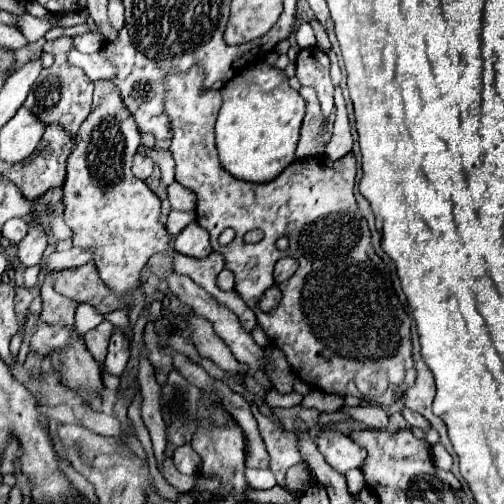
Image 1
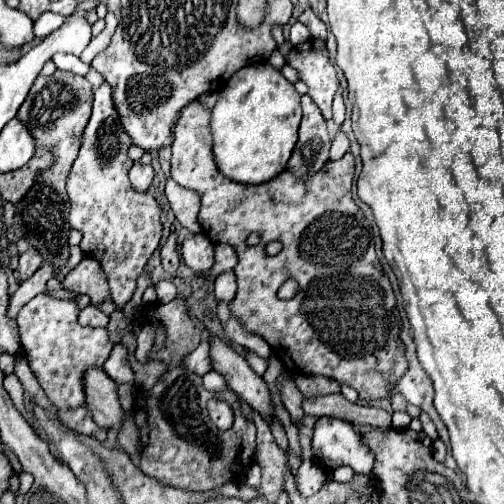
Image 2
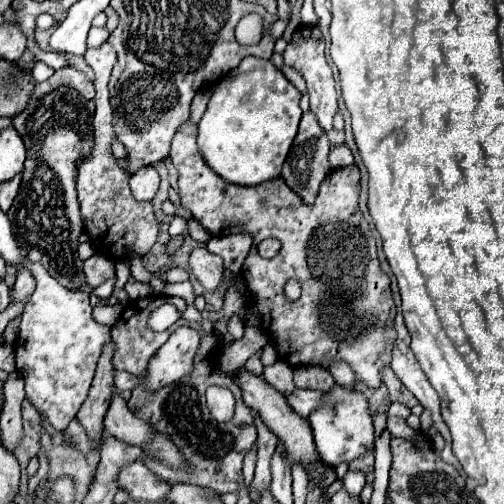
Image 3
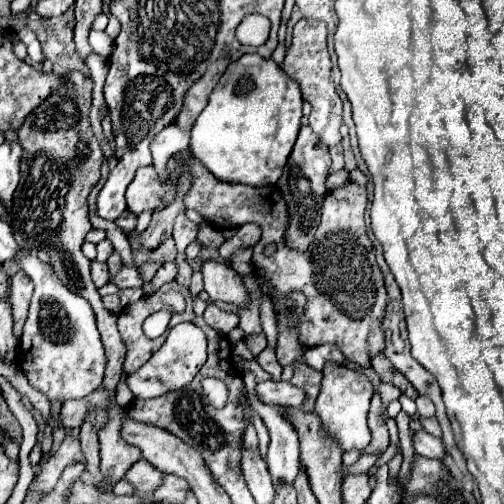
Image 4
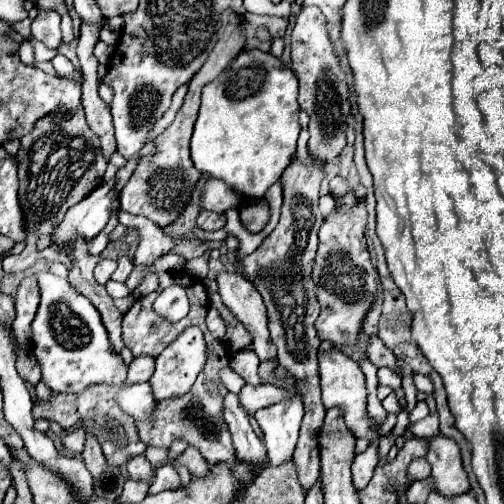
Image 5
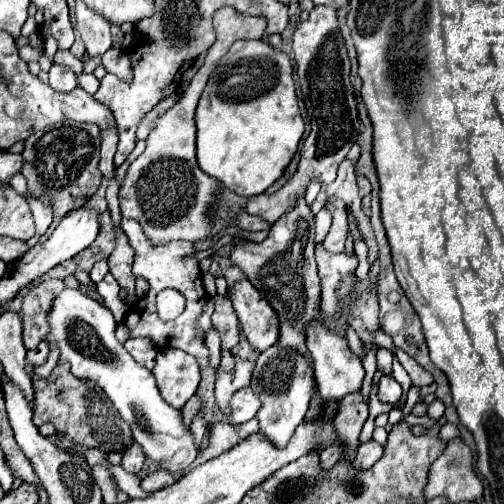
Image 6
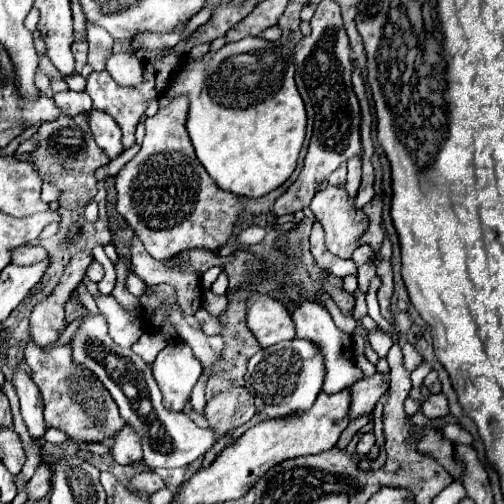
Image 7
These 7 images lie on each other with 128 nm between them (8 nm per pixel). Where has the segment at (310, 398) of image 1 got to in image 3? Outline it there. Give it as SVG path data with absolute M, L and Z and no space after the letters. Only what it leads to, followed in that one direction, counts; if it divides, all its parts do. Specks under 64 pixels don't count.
M294 368L294 384L296 388L330 392L334 386L334 378L324 368Z

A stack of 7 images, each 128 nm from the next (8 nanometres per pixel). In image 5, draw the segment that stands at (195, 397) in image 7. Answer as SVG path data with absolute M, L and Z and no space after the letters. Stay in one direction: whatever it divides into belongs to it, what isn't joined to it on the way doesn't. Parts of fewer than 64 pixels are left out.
M188 446L178 458L172 458L170 464L174 464L174 466L178 464L178 466L188 468L188 472L190 472L192 476L196 476L196 478L204 478L204 476L208 474L208 464L206 464L206 460L204 460L202 454L200 454L196 448L192 448L192 446Z

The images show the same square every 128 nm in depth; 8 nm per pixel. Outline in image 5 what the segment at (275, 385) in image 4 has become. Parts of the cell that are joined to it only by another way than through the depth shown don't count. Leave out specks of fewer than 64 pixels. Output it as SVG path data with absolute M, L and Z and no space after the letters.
M246 384L242 388L242 392L240 392L238 398L240 398L242 408L248 414L254 414L258 408L272 406L276 402L282 402L286 398L292 398L292 392L290 390L284 390L284 388L278 388L274 384L260 384L260 386Z

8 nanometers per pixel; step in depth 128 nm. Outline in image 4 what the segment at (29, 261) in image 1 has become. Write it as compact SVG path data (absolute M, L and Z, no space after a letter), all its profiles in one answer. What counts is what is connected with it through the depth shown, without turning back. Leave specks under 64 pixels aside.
M18 270L18 272L14 274L14 278L12 278L10 294L8 294L8 300L10 300L10 304L12 304L14 336L16 336L16 338L20 338L24 320L26 320L26 316L28 316L28 304L30 304L30 298L32 298L32 290L34 290L32 280L30 280L22 270Z

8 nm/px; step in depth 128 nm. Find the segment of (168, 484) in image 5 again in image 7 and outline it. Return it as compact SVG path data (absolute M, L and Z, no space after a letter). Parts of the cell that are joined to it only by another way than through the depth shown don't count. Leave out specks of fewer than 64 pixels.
M142 472L142 474L134 474L132 486L142 494L152 494L152 492L164 488L166 484L156 472Z

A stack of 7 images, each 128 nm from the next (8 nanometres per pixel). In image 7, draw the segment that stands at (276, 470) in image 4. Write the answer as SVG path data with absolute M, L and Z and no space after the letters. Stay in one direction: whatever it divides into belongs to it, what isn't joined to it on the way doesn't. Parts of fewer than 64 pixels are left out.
M288 340L262 348L250 358L246 388L248 392L254 392L258 412L262 412L266 420L282 420L288 416L300 416L314 404L322 378L324 364L320 360L320 352L316 352L308 340Z

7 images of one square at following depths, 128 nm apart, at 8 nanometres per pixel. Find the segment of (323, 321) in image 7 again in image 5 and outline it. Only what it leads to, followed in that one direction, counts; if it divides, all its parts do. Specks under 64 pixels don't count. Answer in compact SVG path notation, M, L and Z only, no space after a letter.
M340 350L320 352L318 362L320 362L320 378L322 378L322 404L326 410L338 408L342 412L342 418L344 418L348 430L356 438L366 438L372 444L376 440L376 436L384 436L392 430L392 426L396 424L396 416L388 416L388 420L380 428L374 428L374 422L368 418L368 414L366 414L368 390L364 386L364 374L356 362L352 362Z

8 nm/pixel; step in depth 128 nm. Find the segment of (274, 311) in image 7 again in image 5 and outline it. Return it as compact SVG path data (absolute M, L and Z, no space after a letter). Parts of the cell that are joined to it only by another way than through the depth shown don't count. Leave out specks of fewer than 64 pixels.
M218 272L216 282L218 282L218 294L226 304L226 308L250 330L254 338L252 350L256 352L260 362L274 360L276 346L268 336L266 308L258 290L236 272Z

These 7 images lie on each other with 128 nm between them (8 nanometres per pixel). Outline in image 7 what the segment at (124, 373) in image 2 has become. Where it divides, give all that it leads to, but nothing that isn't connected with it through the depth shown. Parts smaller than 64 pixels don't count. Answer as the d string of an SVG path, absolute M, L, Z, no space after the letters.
M174 342L158 354L152 364L152 372L164 396L164 406L180 412L190 400L190 392L202 374L202 366L196 356L192 356L192 348L188 348L188 344Z

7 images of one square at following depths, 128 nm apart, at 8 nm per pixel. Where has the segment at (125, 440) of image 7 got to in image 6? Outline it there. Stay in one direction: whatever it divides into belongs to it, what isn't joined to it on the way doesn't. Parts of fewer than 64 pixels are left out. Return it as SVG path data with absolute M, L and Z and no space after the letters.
M134 442L132 446L128 446L128 448L124 450L122 468L124 468L126 472L130 472L130 474L138 474L138 472L144 468L144 460L146 460L146 456L144 456L142 448Z

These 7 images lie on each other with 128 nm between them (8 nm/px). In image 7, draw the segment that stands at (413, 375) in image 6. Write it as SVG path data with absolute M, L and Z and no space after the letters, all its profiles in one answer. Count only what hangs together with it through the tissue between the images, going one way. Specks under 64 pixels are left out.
M398 336L398 344L402 348L402 354L404 354L404 368L408 372L416 370L416 366L422 364L422 356L416 352L416 348L412 348L412 344L408 344L402 336Z

